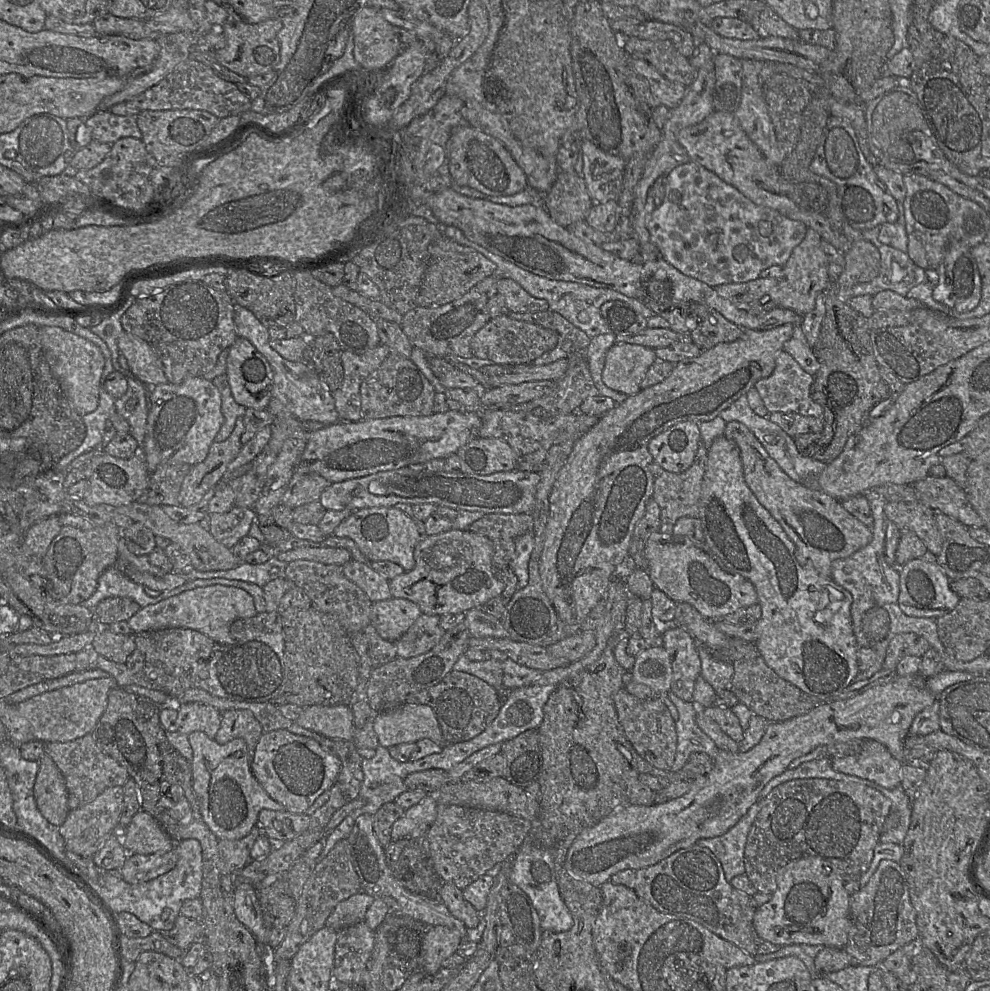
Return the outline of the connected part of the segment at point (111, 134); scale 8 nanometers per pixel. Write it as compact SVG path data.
M96 111L85 120L90 128L92 139L113 144L123 137L142 140L142 133L137 125L137 115L119 116L107 111Z

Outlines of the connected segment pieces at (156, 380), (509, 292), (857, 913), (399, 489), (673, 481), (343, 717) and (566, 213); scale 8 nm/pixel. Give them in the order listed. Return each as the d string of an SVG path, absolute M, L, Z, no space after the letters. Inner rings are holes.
M124 331L117 344L137 379L149 385L168 383L162 361L148 342Z
M499 278L497 292L504 297L508 313L539 312L549 309L547 301L532 297L517 282L509 278Z
M881 860L874 874L871 876L867 884L860 888L859 891L850 896L850 913L849 913L849 932L848 932L848 942L844 947L844 950L854 959L855 964L861 966L869 966L877 968L890 954L895 952L902 946L915 941L918 939L918 928L916 925L915 910L910 902L910 896L908 891L908 885L906 881L906 875L898 862L892 860Z
M410 467L382 471L367 476L331 483L320 496L326 510L357 511L370 507L394 507L398 504L434 504L456 511L484 514L531 513L536 503L536 488L540 482L538 472L512 470L490 475L453 474L446 471L414 471Z
M701 440L695 459L692 465L686 471L682 473L672 473L664 470L655 478L652 499L658 504L660 508L659 532L663 534L672 534L673 527L678 519L682 517L693 518L699 517L699 502L701 498L702 481L706 470L706 464L707 464L707 449L705 448Z
M311 705L302 708L303 710L296 720L297 725L330 739L353 741L354 716L351 706Z
M560 171L541 204L554 222L569 227L575 222L585 221L594 201L581 176L574 171Z

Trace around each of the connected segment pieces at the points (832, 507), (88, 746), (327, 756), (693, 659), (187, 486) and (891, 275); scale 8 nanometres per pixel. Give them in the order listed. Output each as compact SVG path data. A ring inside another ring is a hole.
M738 421L727 422L724 436L739 448L748 487L779 522L795 547L810 558L816 571L823 577L831 577L832 561L847 558L870 543L873 536L871 528L845 510L841 501L791 479L744 424Z
M92 733L73 741L47 742L45 754L52 758L64 776L70 810L88 804L109 787L122 787L129 778L126 768L102 751Z
M285 729L264 732L251 762L251 771L267 794L285 810L296 814L305 813L323 792L332 787L340 769L341 761L337 755L326 751L313 738L295 735Z
M674 625L662 634L662 647L669 654L672 664L673 675L670 691L686 702L693 701L696 679L701 673L698 643L685 629Z
M243 416L238 417L231 435L223 442L210 446L204 461L192 465L180 489L180 506L190 507L201 501L203 496L227 476L227 467L239 454L241 436L245 431Z
M880 226L863 232L863 238L871 242L880 254L880 270L871 281L856 284L852 289L852 296L863 296L890 290L906 296L907 292L916 285L927 281L925 270L910 259L907 253L884 245L878 241ZM908 271L913 271L915 277L910 282L903 281Z

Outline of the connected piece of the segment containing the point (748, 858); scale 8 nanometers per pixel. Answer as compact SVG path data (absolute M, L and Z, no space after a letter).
M807 778L789 780L778 785L767 795L763 801L761 801L760 808L761 809L757 814L747 837L744 851L745 875L758 890L758 892L773 894L777 889L777 877L781 870L788 863L802 857L818 857L823 861L828 862L828 867L831 868L831 870L833 870L843 882L851 880L859 881L860 877L868 870L871 864L874 856L874 848L879 843L879 837L882 832L883 823L890 813L891 801L878 790L866 785L833 779Z

